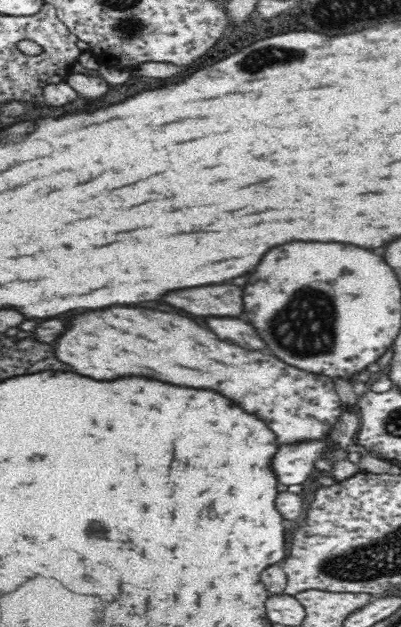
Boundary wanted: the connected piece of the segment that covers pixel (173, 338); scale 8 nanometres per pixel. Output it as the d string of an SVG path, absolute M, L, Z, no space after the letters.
M110 306L110 308L102 308L102 310L92 310L92 312L82 312L78 316L74 316L70 322L68 322L68 328L66 332L58 338L56 342L56 358L68 366L72 366L74 372L82 374L82 376L90 376L90 378L98 378L98 380L112 380L112 378L118 378L118 376L146 376L146 378L156 378L156 380L162 380L162 382L170 382L170 384L178 384L178 386L190 386L190 388L212 388L212 390L218 390L220 394L232 398L234 402L238 402L246 412L252 412L256 416L260 416L262 420L266 420L266 424L276 432L278 436L278 442L286 444L286 442L318 442L327 436L328 432L333 428L337 418L349 407L346 406L334 389L334 379L332 377L316 374L310 372L304 372L304 370L298 370L270 354L262 354L262 352L252 352L252 350L244 350L240 346L234 346L230 342L222 342L216 338L216 334L208 328L202 328L198 326L194 320L186 318L186 316L180 316L180 314L172 314L172 312L160 312L160 310L150 310L150 308L126 308L126 306Z

